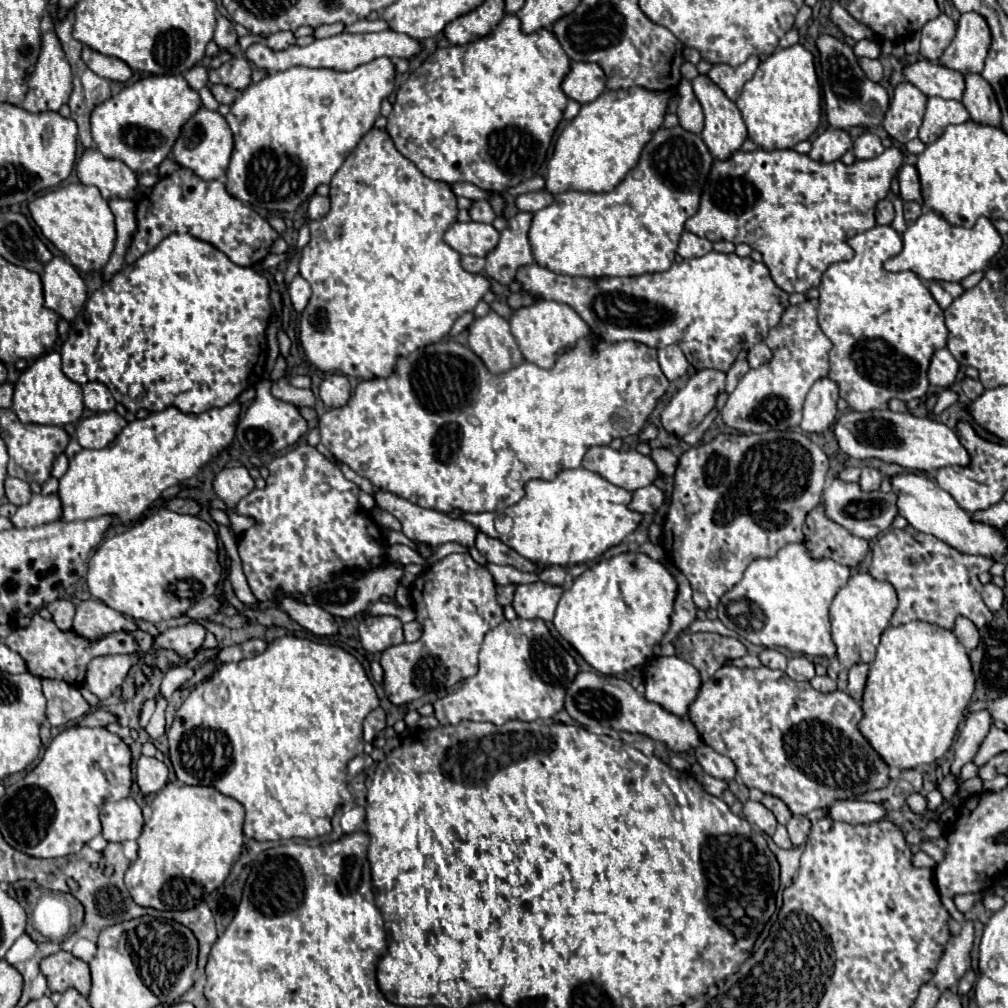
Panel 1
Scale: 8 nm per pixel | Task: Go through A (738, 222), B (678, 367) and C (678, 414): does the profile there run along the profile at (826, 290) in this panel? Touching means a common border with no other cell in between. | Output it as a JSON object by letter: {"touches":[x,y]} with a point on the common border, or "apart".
{"A":{"touches":[848,259]},"B":"apart","C":"apart"}

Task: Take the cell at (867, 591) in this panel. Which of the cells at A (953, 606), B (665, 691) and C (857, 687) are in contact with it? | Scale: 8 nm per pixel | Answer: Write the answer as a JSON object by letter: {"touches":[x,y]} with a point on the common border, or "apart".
{"A":{"touches":[891,585]},"B":"apart","C":{"touches":[849,670]}}

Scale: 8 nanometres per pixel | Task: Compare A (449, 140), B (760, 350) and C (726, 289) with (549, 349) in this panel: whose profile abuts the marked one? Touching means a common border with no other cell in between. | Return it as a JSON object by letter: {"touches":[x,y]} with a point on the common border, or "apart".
{"A":"apart","B":"apart","C":{"touches":[573,309]}}

